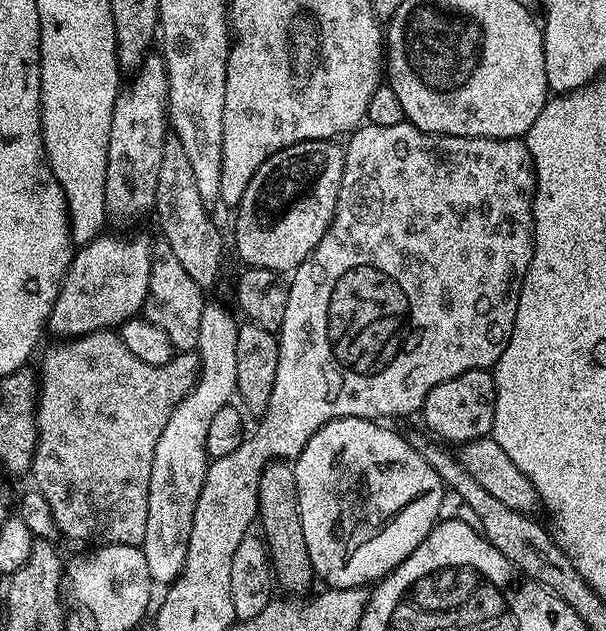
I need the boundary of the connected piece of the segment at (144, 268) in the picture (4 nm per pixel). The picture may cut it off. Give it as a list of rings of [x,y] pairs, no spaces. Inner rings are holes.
[[[101,234],[83,244],[73,254],[72,263],[64,274],[47,326],[47,330],[53,331],[61,340],[119,328],[121,323],[137,318],[144,310],[150,285],[153,244],[148,244],[140,235],[133,239],[119,239],[108,234]]]

